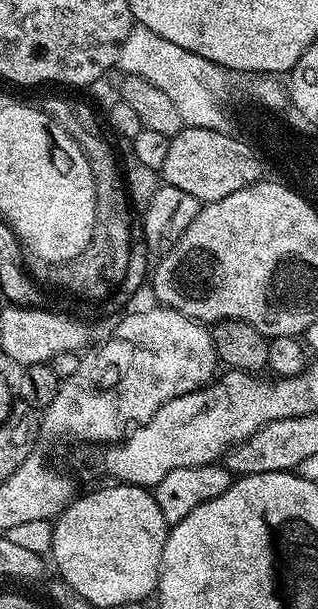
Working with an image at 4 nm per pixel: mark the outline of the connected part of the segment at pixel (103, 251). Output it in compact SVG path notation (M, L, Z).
M58 96L44 97L42 101L37 101L36 107L45 116L52 117L80 146L84 158L88 158L96 190L96 218L88 246L65 264L43 267L43 272L37 273L36 279L43 286L65 290L69 295L77 296L79 301L101 302L121 286L128 270L132 209L130 198L126 195L126 181L122 175L120 160L117 155L114 157L113 146L102 137L102 132L88 109L77 108L72 101L61 100Z

